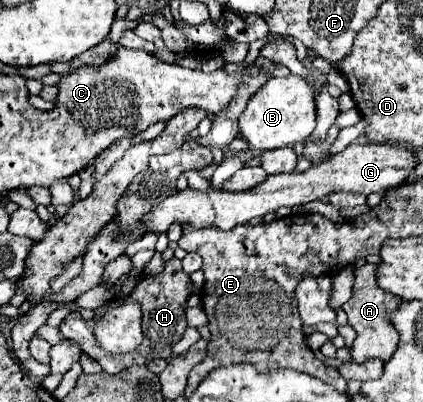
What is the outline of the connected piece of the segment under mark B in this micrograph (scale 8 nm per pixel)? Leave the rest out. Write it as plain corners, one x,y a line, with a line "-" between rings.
309,69
309,79
299,75
275,77
269,79
247,103
245,111
239,117
239,131
247,143
259,151
271,151
295,143
303,143
317,125
317,107
315,97
317,91
327,87
327,71

